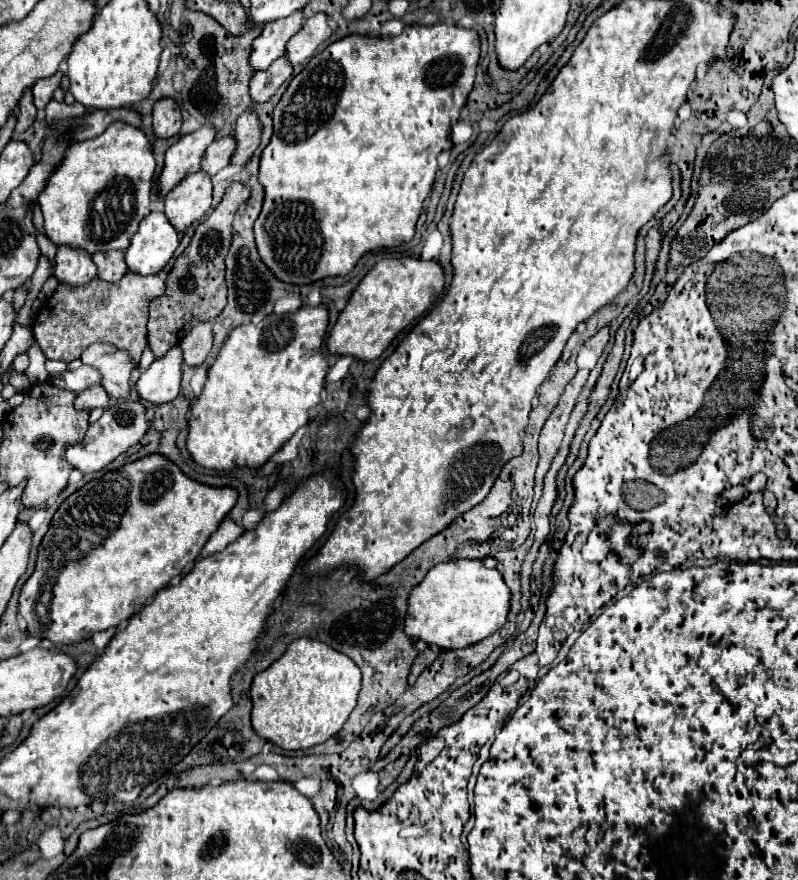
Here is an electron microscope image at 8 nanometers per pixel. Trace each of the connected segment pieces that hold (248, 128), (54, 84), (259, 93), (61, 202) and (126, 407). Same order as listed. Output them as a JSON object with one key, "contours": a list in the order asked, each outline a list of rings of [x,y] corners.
{"contours":[[[[244,112],[236,120],[236,130],[234,130],[234,140],[236,140],[236,150],[232,154],[232,164],[234,166],[244,166],[252,158],[254,150],[260,144],[260,120],[254,112]]],[[[58,72],[56,76],[50,76],[50,78],[40,78],[40,80],[32,86],[34,106],[36,106],[40,112],[42,112],[44,106],[50,102],[52,92],[60,86],[60,78],[62,78],[62,72]]],[[[286,58],[274,60],[268,70],[256,72],[250,78],[250,98],[254,102],[266,102],[288,78],[292,76],[292,66]]],[[[114,122],[104,134],[72,144],[66,160],[38,196],[46,236],[56,246],[70,246],[88,254],[128,248],[140,220],[150,214],[154,172],[156,162],[150,142],[134,126]]],[[[116,400],[112,408],[104,410],[98,422],[90,424],[86,436],[82,442],[70,446],[66,450],[66,460],[80,472],[90,474],[106,468],[112,460],[116,460],[120,454],[124,454],[130,446],[134,446],[148,430],[148,418],[146,418],[146,408],[140,400]]]]}

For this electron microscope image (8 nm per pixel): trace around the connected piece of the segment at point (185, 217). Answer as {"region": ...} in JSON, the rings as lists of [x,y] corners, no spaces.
{"region":[[[196,172],[184,178],[164,198],[164,214],[170,224],[184,234],[196,220],[200,220],[212,202],[212,182],[206,172]]]}

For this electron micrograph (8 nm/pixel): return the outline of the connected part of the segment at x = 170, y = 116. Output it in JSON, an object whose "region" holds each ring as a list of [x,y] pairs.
{"region":[[[162,98],[154,104],[154,134],[162,140],[168,140],[180,132],[182,118],[180,108],[172,98]]]}

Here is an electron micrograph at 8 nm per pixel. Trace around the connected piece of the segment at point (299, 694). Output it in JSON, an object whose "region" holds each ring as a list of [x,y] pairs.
{"region":[[[300,638],[294,640],[288,650],[264,672],[256,674],[250,688],[252,698],[252,728],[264,740],[284,748],[284,750],[306,750],[316,744],[332,738],[348,720],[350,712],[356,706],[356,698],[360,692],[360,668],[340,652],[334,652],[328,644],[318,640]]]}

